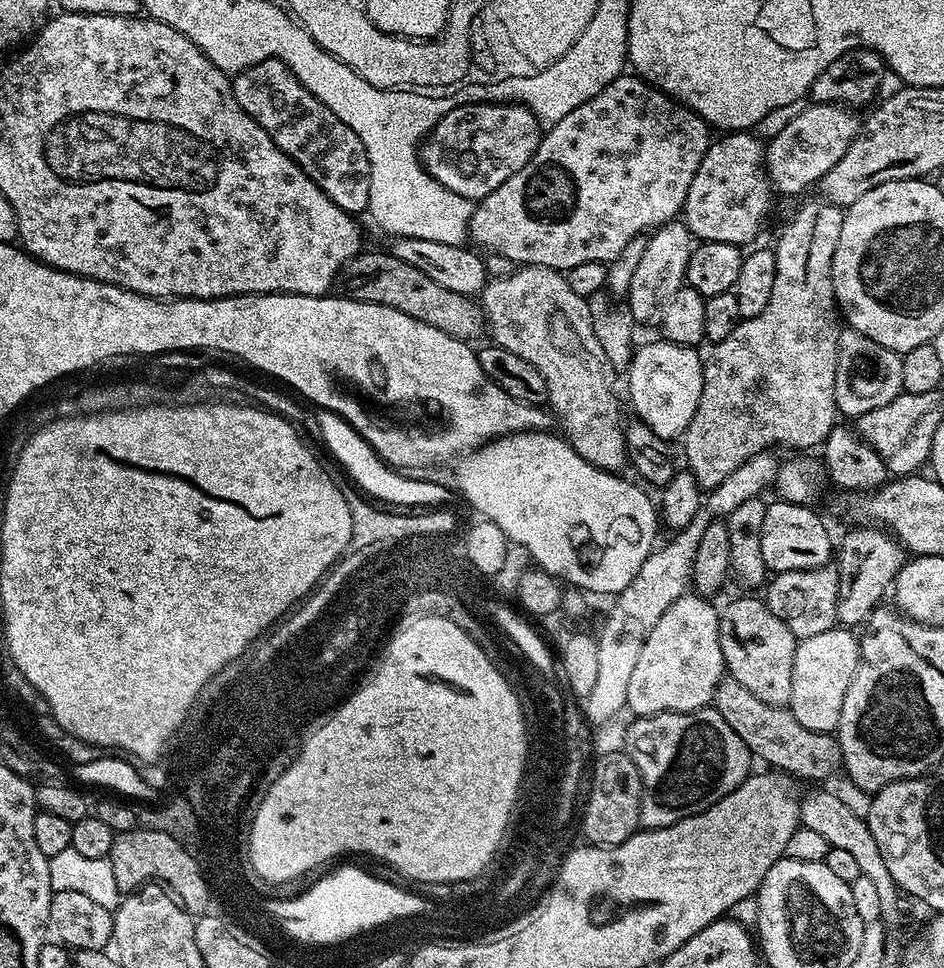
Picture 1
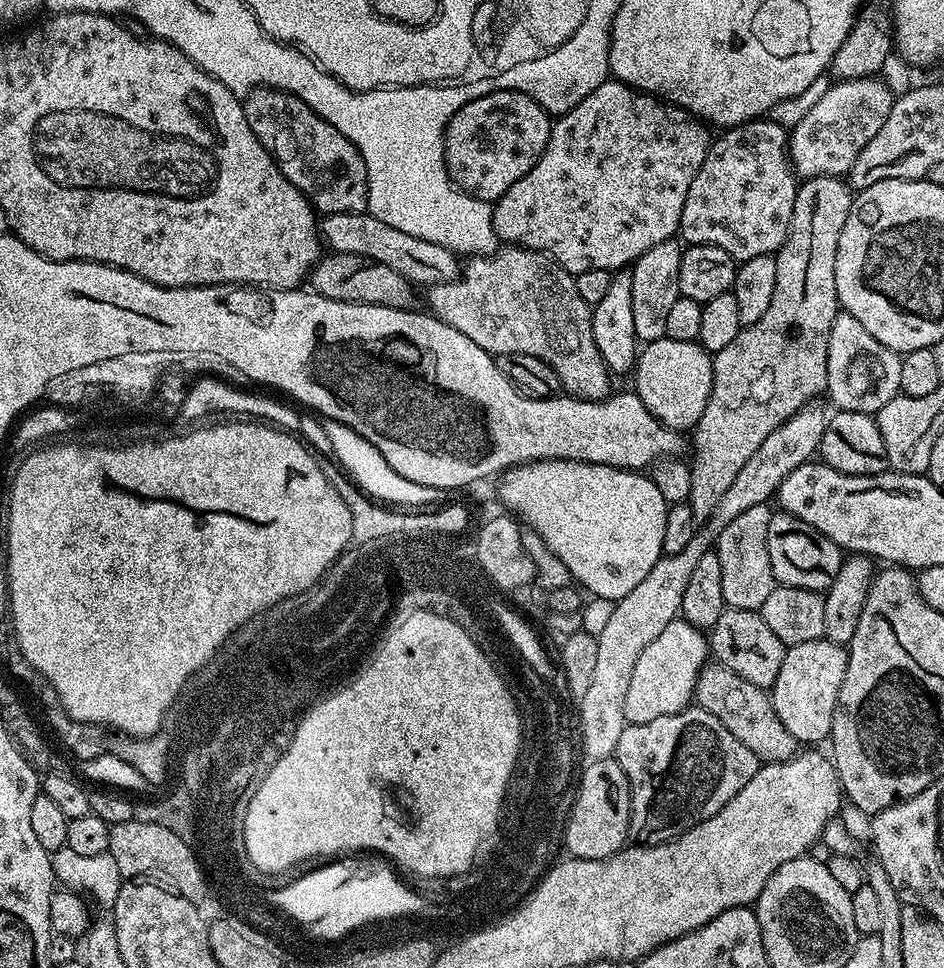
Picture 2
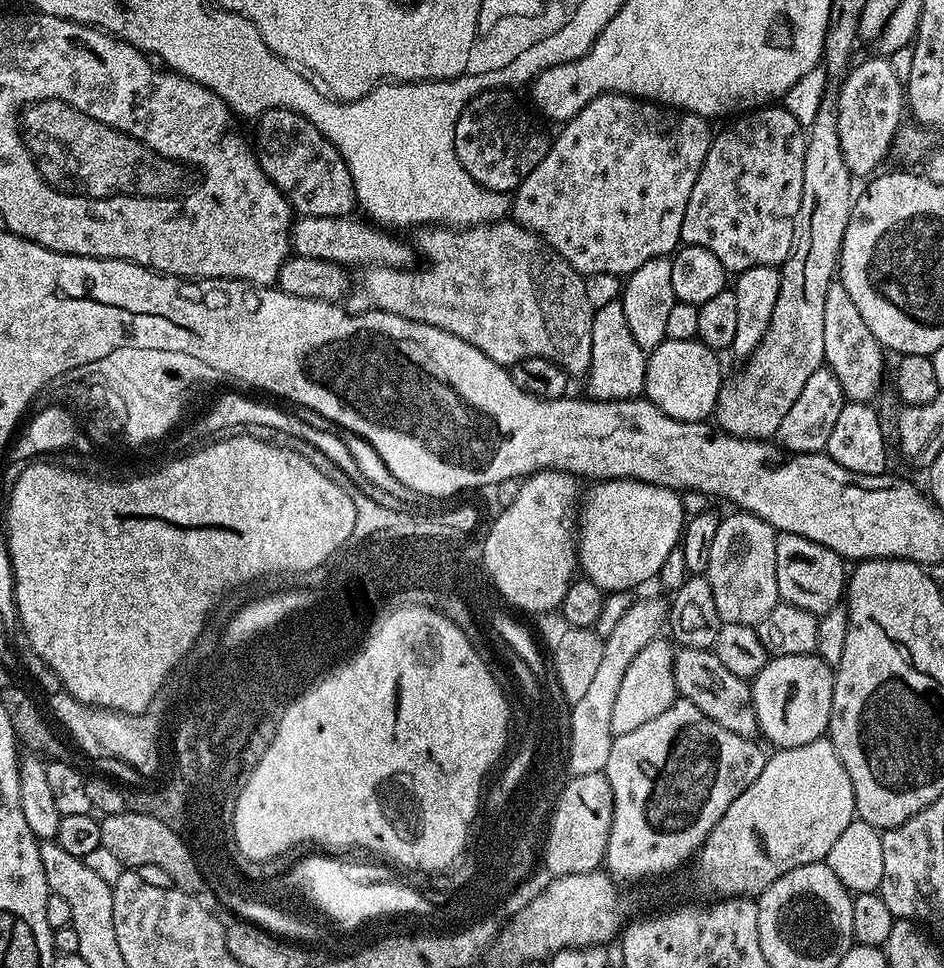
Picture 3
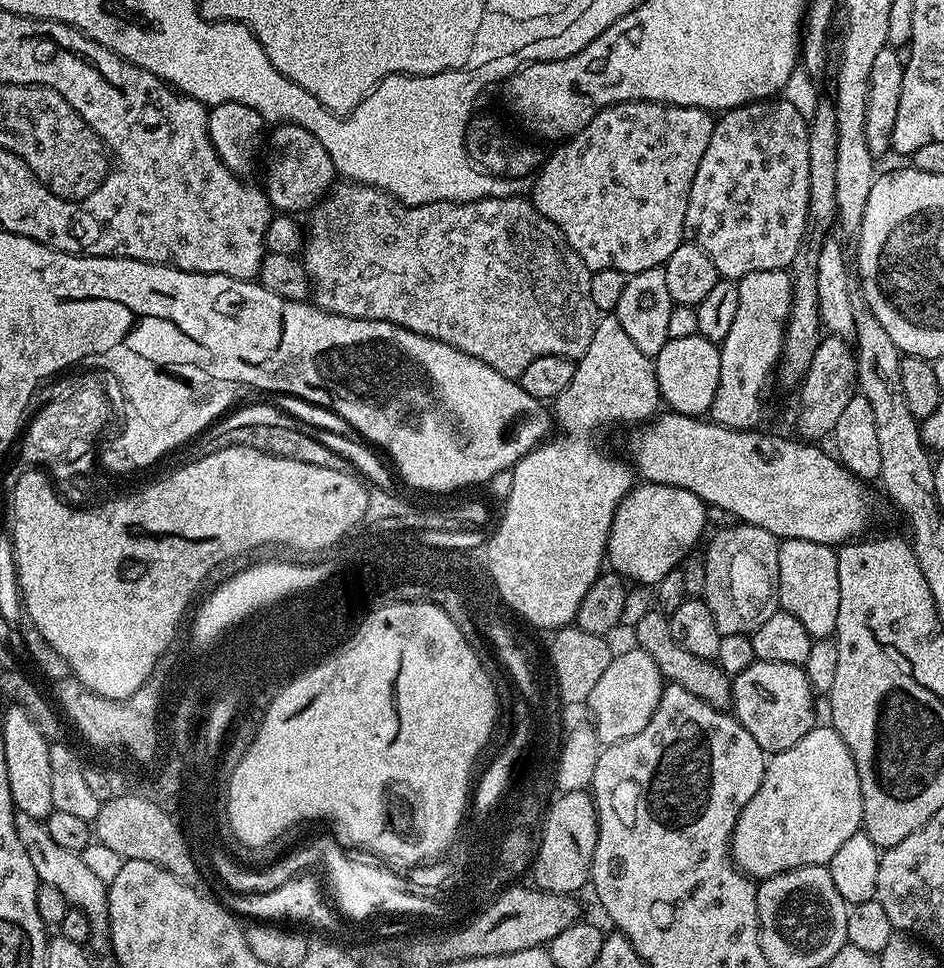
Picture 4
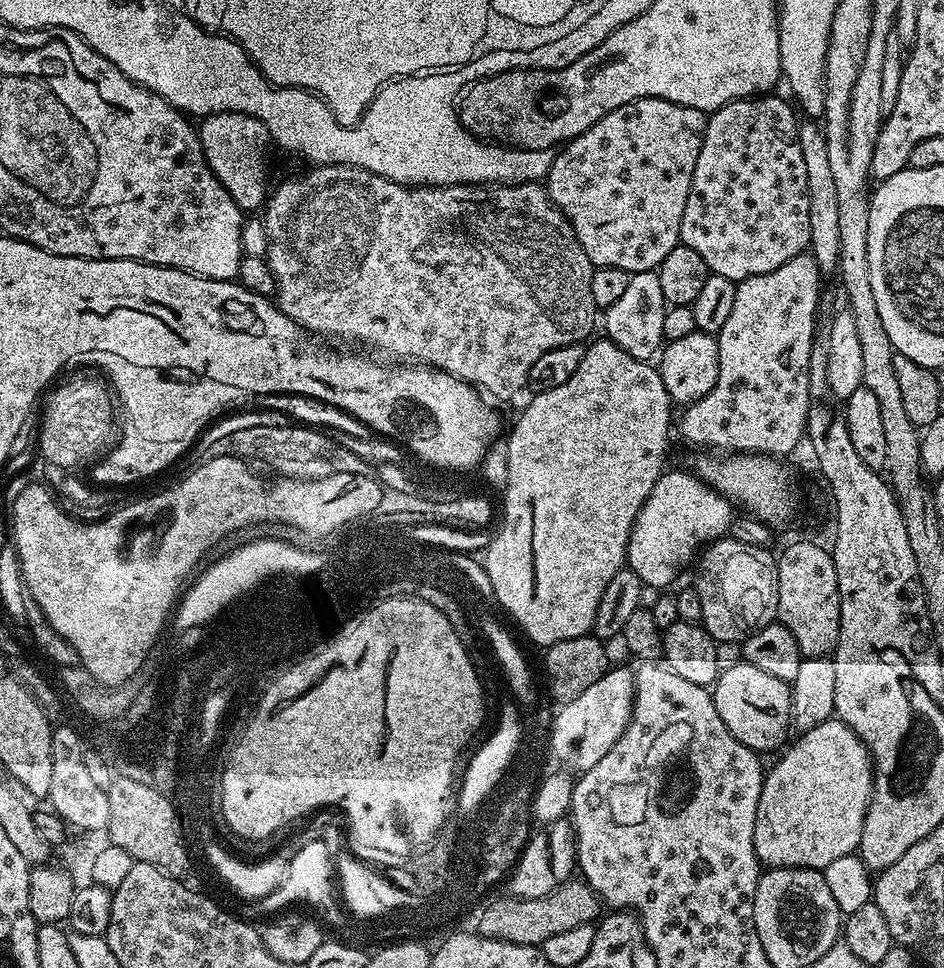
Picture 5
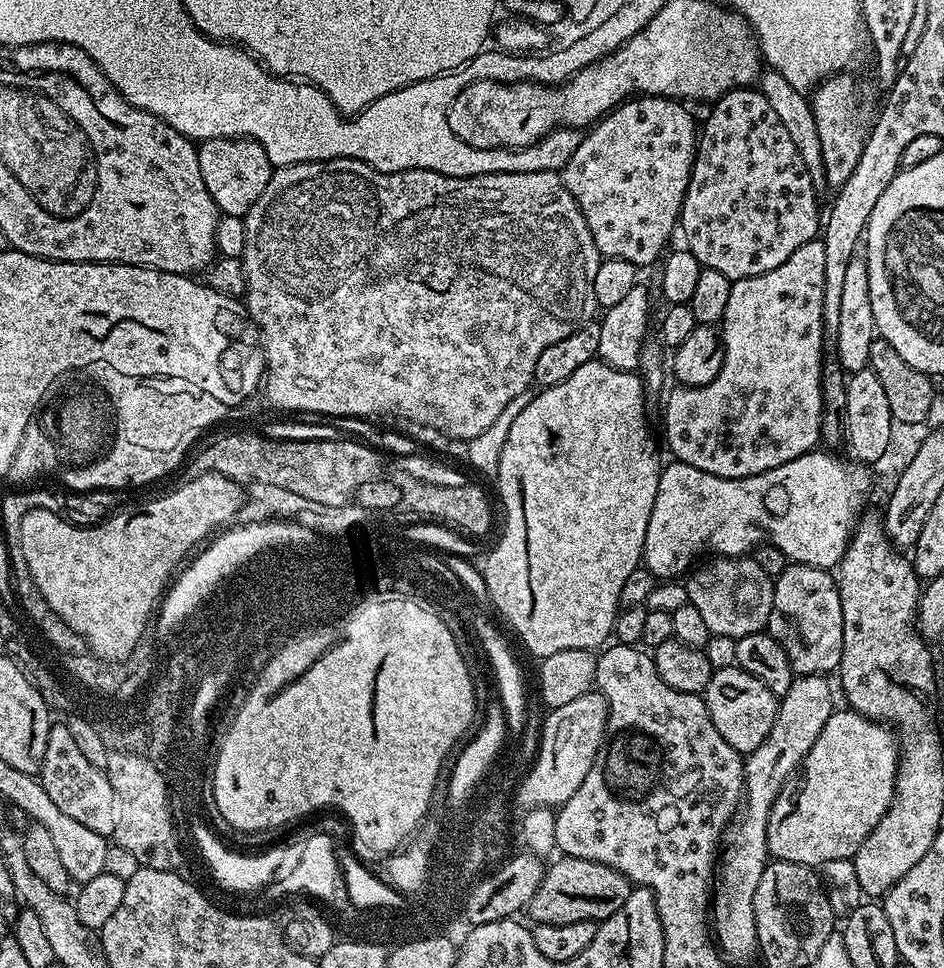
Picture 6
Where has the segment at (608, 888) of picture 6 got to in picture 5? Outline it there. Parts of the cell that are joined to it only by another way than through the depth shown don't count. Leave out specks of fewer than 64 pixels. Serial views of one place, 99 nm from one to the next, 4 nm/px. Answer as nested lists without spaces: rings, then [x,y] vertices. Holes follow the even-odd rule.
[[[573,878],[542,898],[529,900],[496,898],[491,911],[479,921],[481,926],[478,931],[480,935],[489,936],[495,940],[543,946],[546,938],[554,934],[574,930],[574,926],[592,924],[601,915],[600,908],[602,909],[602,901],[595,890],[584,883],[583,879]]]

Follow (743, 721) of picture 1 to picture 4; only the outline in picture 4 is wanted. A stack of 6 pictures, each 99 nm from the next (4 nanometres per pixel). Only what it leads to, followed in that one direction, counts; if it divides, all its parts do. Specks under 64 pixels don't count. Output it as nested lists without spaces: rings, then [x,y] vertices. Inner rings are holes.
[[[651,610],[646,613],[634,627],[634,633],[636,633],[635,647],[646,650],[646,654],[650,654],[650,658],[654,658],[658,670],[668,684],[677,684],[682,686],[682,690],[690,690],[690,694],[702,698],[702,702],[715,708],[731,709],[733,677],[729,676],[727,672],[723,672],[716,660],[703,660],[683,648],[674,638],[672,625],[665,613],[659,610]]]

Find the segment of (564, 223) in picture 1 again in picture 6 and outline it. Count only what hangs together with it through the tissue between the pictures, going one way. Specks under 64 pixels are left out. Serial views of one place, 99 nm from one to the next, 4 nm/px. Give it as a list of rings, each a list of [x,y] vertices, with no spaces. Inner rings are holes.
[[[640,94],[617,104],[607,116],[581,135],[578,150],[570,154],[570,162],[566,162],[562,175],[566,190],[574,194],[586,218],[586,226],[590,226],[594,246],[601,257],[622,258],[643,266],[655,265],[665,255],[668,239],[680,223],[682,202],[696,157],[698,120],[688,113],[688,108],[687,103],[666,96]]]

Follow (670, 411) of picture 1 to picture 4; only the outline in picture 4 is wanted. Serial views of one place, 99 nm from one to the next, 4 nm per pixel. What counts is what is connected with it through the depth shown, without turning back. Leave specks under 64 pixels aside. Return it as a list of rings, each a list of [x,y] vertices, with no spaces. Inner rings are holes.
[[[699,334],[690,338],[674,338],[668,340],[666,346],[662,346],[662,350],[654,358],[654,363],[660,399],[671,411],[697,418],[711,413],[720,373],[718,345]]]

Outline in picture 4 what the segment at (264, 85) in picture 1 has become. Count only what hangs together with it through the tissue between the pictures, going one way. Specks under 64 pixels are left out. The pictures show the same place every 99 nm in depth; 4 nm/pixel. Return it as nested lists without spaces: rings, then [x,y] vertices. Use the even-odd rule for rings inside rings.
[[[278,124],[271,131],[266,136],[268,161],[264,164],[264,195],[277,213],[297,214],[296,212],[302,211],[304,207],[307,209],[329,195],[330,189],[337,183],[338,173],[334,162],[330,162],[330,154],[326,154],[326,148],[322,146],[322,142],[318,142],[318,138],[314,138],[314,134],[310,134],[310,130],[302,130],[302,126],[297,124]]]

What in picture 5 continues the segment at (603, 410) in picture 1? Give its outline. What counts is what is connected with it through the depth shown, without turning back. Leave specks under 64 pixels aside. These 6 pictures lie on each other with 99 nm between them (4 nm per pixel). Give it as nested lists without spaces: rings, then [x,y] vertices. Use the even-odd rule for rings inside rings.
[[[321,164],[319,166],[309,167],[309,172],[305,176],[296,176],[293,180],[284,180],[274,191],[267,197],[266,203],[262,208],[262,223],[266,234],[268,235],[268,250],[266,259],[270,270],[276,279],[276,295],[275,303],[287,314],[292,321],[301,329],[309,328],[312,332],[324,336],[341,336],[344,340],[361,340],[364,344],[377,344],[380,348],[385,348],[388,352],[400,356],[401,361],[419,362],[430,368],[440,368],[443,372],[449,372],[451,376],[457,376],[460,380],[465,380],[467,384],[479,390],[481,393],[489,392],[492,396],[497,396],[500,400],[508,400],[515,392],[525,391],[528,383],[528,375],[530,374],[530,366],[534,366],[534,362],[538,362],[538,358],[542,358],[542,354],[546,354],[546,350],[558,350],[558,346],[570,346],[571,344],[584,344],[585,341],[593,335],[592,319],[597,319],[598,309],[594,302],[594,294],[590,294],[590,278],[594,271],[594,265],[590,262],[590,258],[586,258],[586,250],[582,250],[582,242],[578,242],[578,238],[574,234],[574,230],[570,226],[570,222],[562,214],[562,210],[548,196],[547,187],[543,183],[532,183],[524,185],[504,185],[504,184],[450,184],[440,187],[411,187],[407,184],[399,184],[391,181],[388,177],[380,177],[370,170],[362,170],[355,168],[349,164]]]

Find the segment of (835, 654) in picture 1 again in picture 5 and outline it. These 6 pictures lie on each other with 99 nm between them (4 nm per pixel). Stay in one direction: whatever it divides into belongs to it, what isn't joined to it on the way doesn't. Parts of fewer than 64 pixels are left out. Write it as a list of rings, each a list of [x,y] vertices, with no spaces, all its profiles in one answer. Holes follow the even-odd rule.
[[[741,662],[723,669],[710,691],[714,710],[718,710],[722,722],[726,722],[726,730],[730,730],[730,734],[734,734],[734,738],[738,738],[738,742],[747,748],[765,754],[789,739],[788,732],[792,728],[792,690],[789,681],[774,678],[774,674],[758,670],[758,666]]]

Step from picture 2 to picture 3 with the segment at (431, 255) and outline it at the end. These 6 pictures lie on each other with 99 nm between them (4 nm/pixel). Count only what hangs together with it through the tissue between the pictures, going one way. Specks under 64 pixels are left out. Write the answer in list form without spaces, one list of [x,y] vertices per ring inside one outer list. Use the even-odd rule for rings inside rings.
[[[296,216],[292,221],[291,251],[306,258],[322,258],[335,264],[375,266],[377,268],[411,268],[417,263],[418,252],[411,243],[399,240],[391,231],[369,222],[346,216]]]

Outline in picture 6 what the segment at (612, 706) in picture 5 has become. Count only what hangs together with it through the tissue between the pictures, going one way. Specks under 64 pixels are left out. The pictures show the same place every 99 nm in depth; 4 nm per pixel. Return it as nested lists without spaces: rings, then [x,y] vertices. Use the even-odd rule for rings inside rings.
[[[593,690],[582,694],[582,698],[574,698],[567,706],[551,709],[547,715],[538,743],[539,767],[532,773],[531,780],[522,785],[521,799],[535,808],[556,810],[574,798],[574,790],[578,790],[582,778],[590,774],[590,766],[596,761],[608,730],[608,701]]]

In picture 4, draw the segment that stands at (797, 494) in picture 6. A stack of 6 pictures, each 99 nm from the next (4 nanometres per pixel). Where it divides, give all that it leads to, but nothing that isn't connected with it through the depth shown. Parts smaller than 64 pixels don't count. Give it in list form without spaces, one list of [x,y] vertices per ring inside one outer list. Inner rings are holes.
[[[640,482],[627,492],[616,507],[608,535],[606,564],[625,581],[655,586],[672,568],[680,568],[684,559],[706,531],[707,507],[690,490],[665,484]]]

